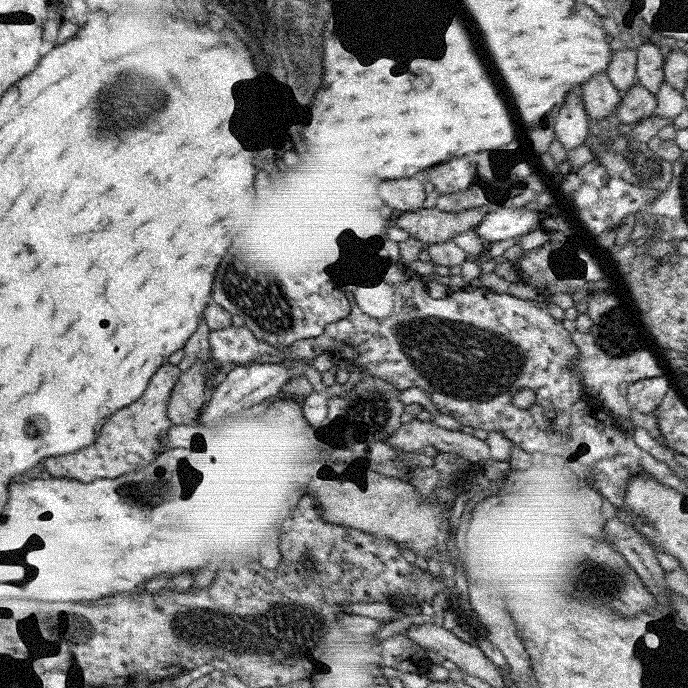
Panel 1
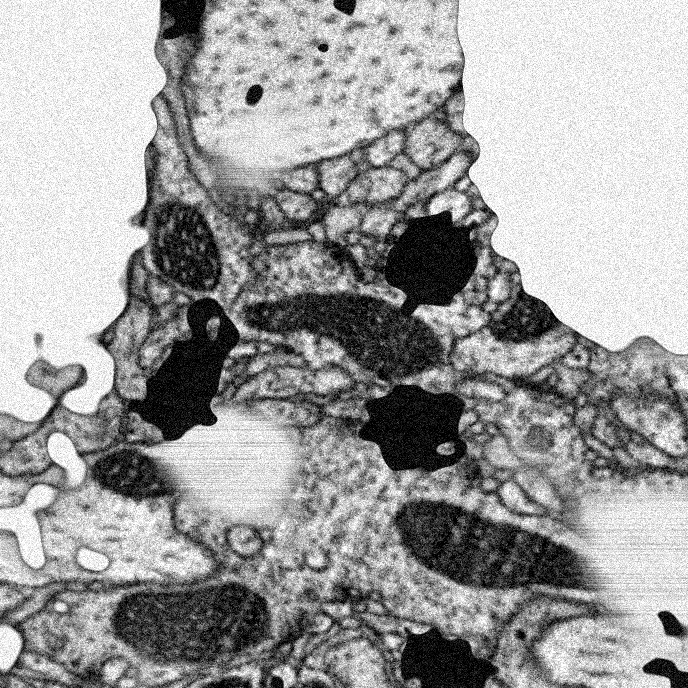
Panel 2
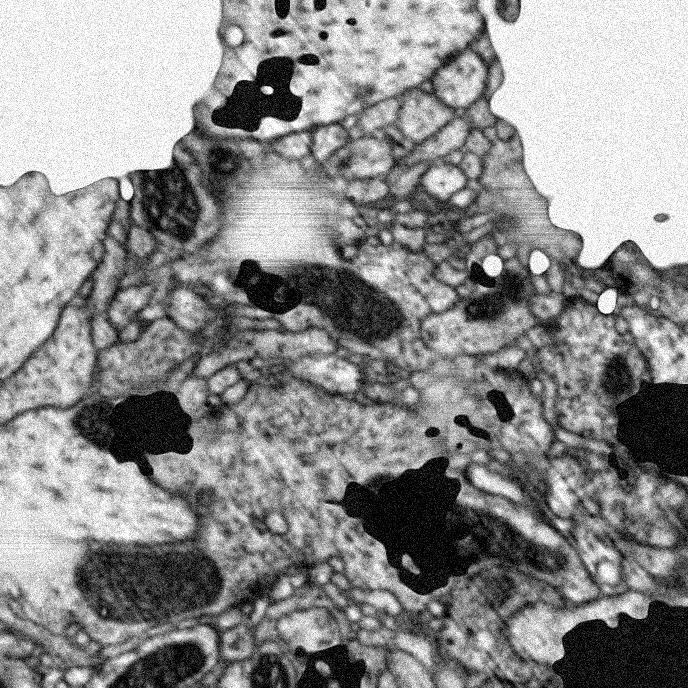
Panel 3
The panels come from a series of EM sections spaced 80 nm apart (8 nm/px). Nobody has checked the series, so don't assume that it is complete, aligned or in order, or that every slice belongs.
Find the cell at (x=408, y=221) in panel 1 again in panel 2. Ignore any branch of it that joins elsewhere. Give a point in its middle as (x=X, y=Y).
(x=430, y=182)

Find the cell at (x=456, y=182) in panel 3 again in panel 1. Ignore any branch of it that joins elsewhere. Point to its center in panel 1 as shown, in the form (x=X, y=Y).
(x=499, y=224)

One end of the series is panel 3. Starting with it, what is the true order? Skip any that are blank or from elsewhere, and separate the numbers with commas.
3, 2, 1

